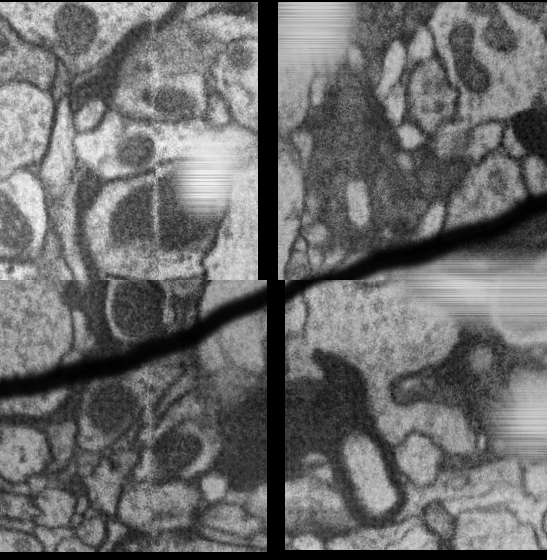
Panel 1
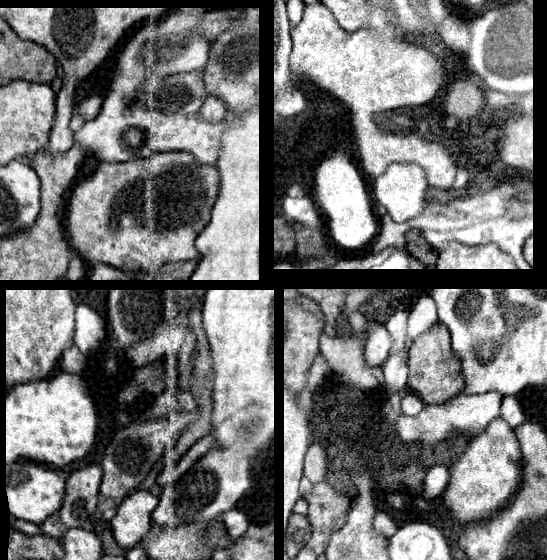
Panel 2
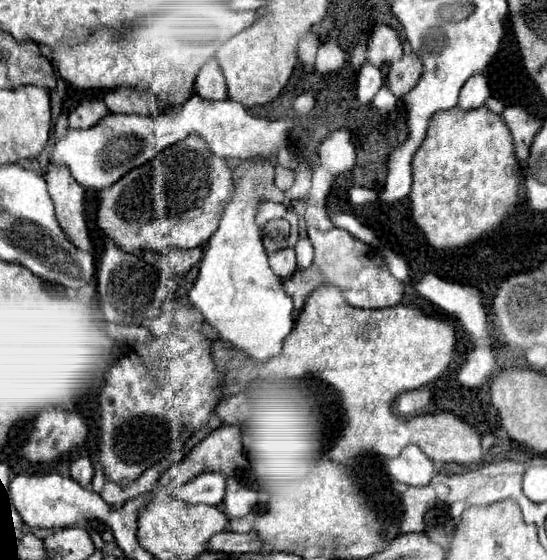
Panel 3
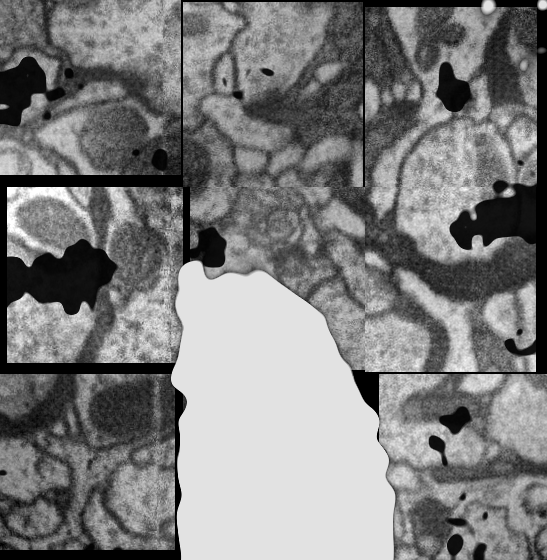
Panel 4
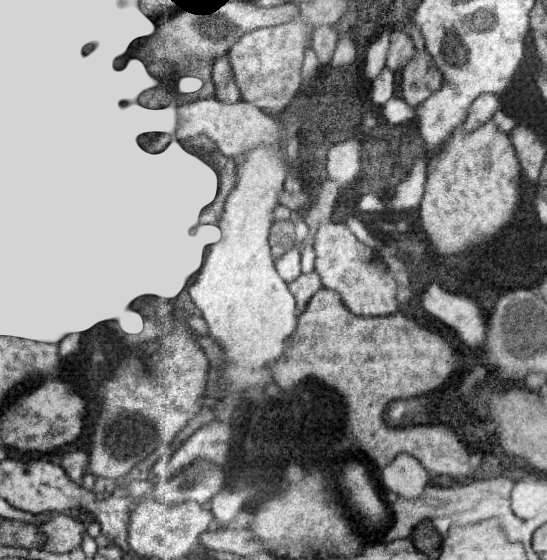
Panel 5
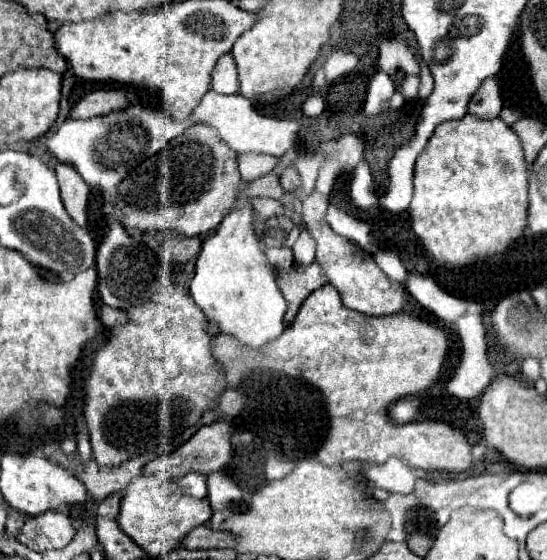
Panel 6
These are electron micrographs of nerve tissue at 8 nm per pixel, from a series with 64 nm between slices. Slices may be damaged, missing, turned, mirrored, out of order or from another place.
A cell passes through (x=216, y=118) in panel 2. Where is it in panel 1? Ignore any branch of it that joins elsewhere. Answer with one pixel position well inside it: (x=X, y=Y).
(x=218, y=114)

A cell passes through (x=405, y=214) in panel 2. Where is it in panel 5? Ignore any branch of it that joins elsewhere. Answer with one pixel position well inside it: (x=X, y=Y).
(x=404, y=476)

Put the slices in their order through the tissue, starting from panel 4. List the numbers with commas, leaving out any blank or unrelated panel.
4, 6, 3, 5, 1, 2

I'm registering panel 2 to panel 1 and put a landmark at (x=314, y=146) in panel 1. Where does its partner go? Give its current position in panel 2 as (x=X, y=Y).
(x=312, y=412)

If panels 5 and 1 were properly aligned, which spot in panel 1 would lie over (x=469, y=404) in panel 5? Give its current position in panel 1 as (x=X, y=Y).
(x=473, y=374)

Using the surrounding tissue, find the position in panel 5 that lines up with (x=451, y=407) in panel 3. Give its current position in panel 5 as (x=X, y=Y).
(x=443, y=418)

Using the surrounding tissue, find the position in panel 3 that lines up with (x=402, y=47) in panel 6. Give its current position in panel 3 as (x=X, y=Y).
(x=387, y=39)

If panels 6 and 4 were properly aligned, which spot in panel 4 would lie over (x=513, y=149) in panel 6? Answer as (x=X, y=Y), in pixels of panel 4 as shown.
(x=502, y=155)

